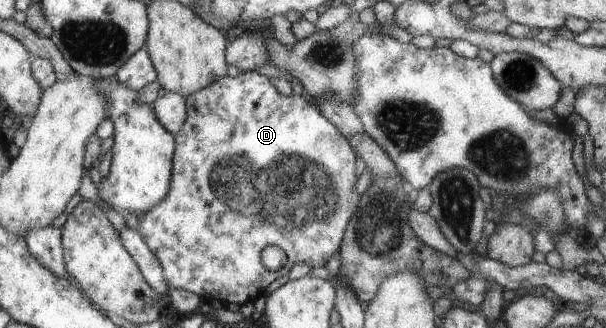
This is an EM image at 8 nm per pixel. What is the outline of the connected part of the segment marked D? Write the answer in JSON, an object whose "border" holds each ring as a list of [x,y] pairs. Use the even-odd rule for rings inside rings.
{"border":[[[243,70],[240,71],[236,77],[231,77],[228,75],[223,76],[221,77],[221,79],[216,79],[213,83],[210,83],[207,87],[204,87],[203,89],[192,93],[191,95],[188,95],[186,98],[186,106],[187,111],[185,123],[183,123],[181,131],[178,131],[174,135],[176,148],[172,159],[173,165],[172,177],[170,179],[170,191],[168,194],[165,194],[165,197],[158,204],[155,204],[154,206],[151,206],[147,211],[144,211],[142,213],[142,217],[141,215],[137,217],[140,228],[136,233],[134,233],[134,235],[137,235],[145,240],[145,243],[149,246],[150,251],[153,252],[154,256],[159,260],[166,285],[170,288],[181,288],[190,291],[191,293],[198,295],[202,299],[202,301],[205,302],[212,302],[215,301],[215,299],[219,299],[224,306],[227,306],[229,303],[231,303],[231,305],[242,306],[245,303],[252,303],[253,301],[257,300],[258,297],[263,295],[263,291],[265,291],[265,288],[272,281],[275,281],[275,279],[279,277],[283,277],[283,275],[287,275],[288,272],[291,271],[291,267],[293,267],[295,263],[307,263],[307,265],[311,265],[311,267],[325,266],[329,259],[331,259],[331,257],[333,257],[333,255],[335,255],[335,253],[340,250],[340,245],[342,243],[342,239],[344,238],[344,231],[346,230],[347,224],[352,218],[352,215],[355,213],[357,204],[360,199],[360,194],[354,186],[358,180],[357,173],[355,172],[355,159],[357,159],[356,153],[353,151],[349,140],[345,138],[344,135],[337,129],[337,127],[335,127],[335,125],[333,125],[320,112],[316,101],[308,97],[306,94],[302,94],[300,96],[296,94],[291,94],[290,96],[280,95],[277,92],[275,86],[273,86],[273,83],[271,83],[271,79],[269,79],[267,76],[258,74],[255,71]],[[268,245],[276,245],[277,247],[281,247],[281,249],[283,249],[283,251],[285,251],[286,253],[287,263],[285,264],[285,267],[282,267],[279,271],[270,272],[268,269],[265,269],[265,267],[263,267],[263,264],[261,263],[261,250]]]}

